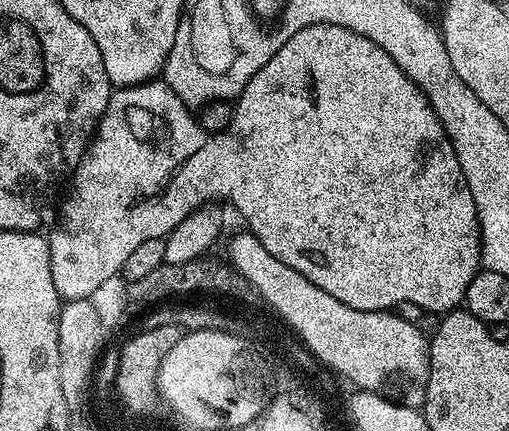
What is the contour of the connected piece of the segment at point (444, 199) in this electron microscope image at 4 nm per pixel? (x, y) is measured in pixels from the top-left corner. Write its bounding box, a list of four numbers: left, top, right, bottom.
[48,23,482,313]

